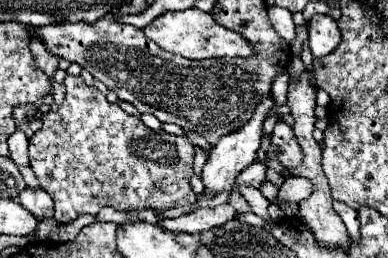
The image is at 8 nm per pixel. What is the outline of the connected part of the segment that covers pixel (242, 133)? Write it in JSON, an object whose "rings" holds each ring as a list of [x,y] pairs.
{"rings":[[[266,98],[258,108],[256,114],[252,116],[252,122],[248,122],[248,126],[244,126],[244,130],[236,130],[232,134],[226,134],[218,140],[218,144],[210,150],[208,160],[204,164],[202,170],[202,182],[204,182],[204,194],[222,194],[222,192],[232,192],[236,178],[242,170],[246,170],[250,164],[254,164],[256,160],[256,152],[260,148],[260,140],[262,140],[262,122],[268,118],[268,110],[274,106],[272,98]]]}

